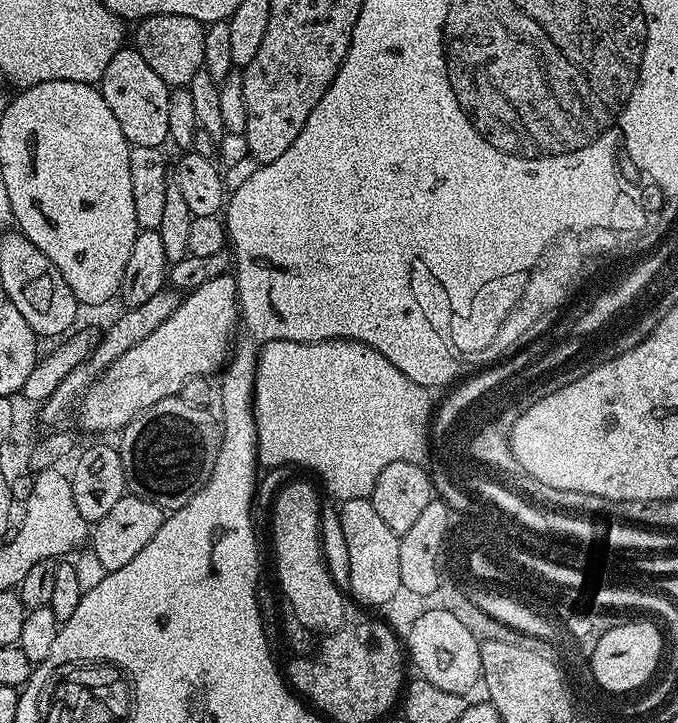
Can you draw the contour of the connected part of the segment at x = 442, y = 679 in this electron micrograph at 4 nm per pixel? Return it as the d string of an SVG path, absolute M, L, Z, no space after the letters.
M428 608L408 628L406 656L417 668L419 679L439 686L450 694L467 697L481 683L481 641L455 616L444 608Z

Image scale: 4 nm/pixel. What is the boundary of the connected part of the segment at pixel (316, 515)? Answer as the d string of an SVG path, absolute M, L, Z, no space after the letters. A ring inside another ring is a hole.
M288 484L276 496L276 501L272 504L272 548L276 551L276 576L280 579L280 588L284 591L284 596L288 599L287 607L298 618L298 622L302 622L302 626L306 626L313 634L327 634L337 632L342 627L346 619L346 603L344 604L344 596L340 593L340 588L336 585L336 580L332 577L332 572L328 569L328 564L324 561L324 548L320 545L320 496L308 484Z

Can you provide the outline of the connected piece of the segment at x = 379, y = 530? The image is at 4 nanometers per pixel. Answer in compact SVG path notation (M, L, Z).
M371 499L345 500L340 507L340 532L344 535L344 548L348 551L348 584L359 603L388 604L396 595L401 595L398 574L398 546L400 536L374 510Z

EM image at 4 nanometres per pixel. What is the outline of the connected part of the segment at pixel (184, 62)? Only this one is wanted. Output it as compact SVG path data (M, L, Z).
M154 14L139 21L135 28L136 41L134 41L134 47L136 52L142 54L142 58L146 58L150 70L154 70L154 74L158 74L158 78L162 78L162 82L166 82L169 89L187 86L202 71L204 55L206 54L205 25L198 23L194 18L186 18L186 14Z

